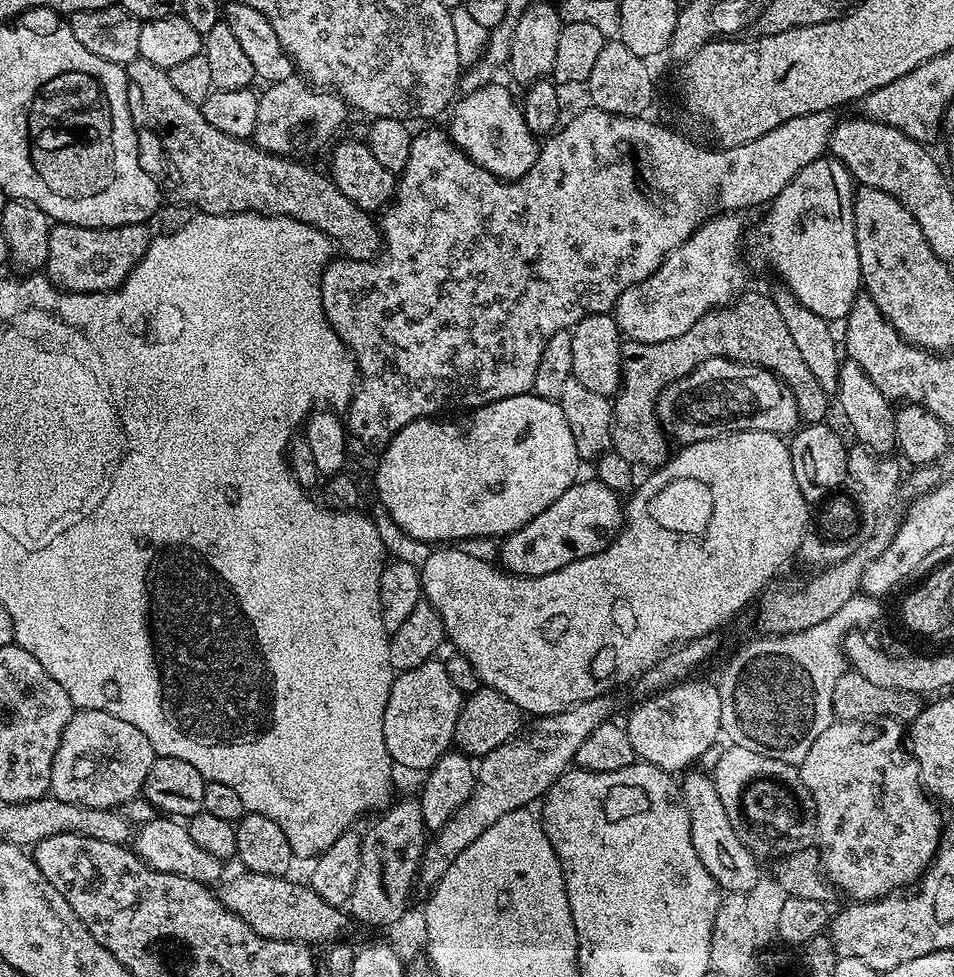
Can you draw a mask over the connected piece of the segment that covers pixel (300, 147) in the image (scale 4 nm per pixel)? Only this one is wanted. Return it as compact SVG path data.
M293 74L277 84L268 84L265 89L265 92L259 93L258 122L254 126L251 139L263 152L269 152L275 156L304 158L307 152L316 151L343 126L344 115L350 112L349 105L344 103L343 98L337 92L313 86L299 74Z

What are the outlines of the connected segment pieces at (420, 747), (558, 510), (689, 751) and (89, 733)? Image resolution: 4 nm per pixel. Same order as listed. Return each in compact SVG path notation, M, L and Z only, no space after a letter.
M430 659L422 666L414 666L414 670L399 673L390 686L390 698L386 698L386 712L382 722L386 750L393 765L400 767L401 764L404 768L421 770L435 766L453 743L461 703L462 694L454 686L454 682L450 682L450 677L446 675L446 666L439 659Z
M599 478L581 479L562 494L538 518L526 522L509 536L503 537L498 544L498 564L513 576L541 576L570 562L590 558L598 554L615 537L622 527L622 500L616 491L608 488Z
M688 678L683 682L674 683L671 687L665 688L655 694L644 698L640 705L628 716L626 727L630 746L634 746L637 757L643 763L658 766L664 772L673 774L683 773L689 769L695 760L700 760L712 747L717 747L716 739L721 739L722 711L721 699L717 685L711 680L694 680Z
M102 710L73 711L70 722L62 730L62 738L58 742L58 750L54 754L54 762L50 770L50 792L55 799L71 804L81 804L91 808L115 808L130 802L141 795L144 782L150 774L150 766L157 754L150 746L150 738L138 730L130 722L122 722L122 718L114 718L114 714Z

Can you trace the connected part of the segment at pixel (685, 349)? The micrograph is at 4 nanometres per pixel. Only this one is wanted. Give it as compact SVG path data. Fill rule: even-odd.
M750 292L737 296L722 308L702 314L702 318L698 318L698 322L694 322L686 334L678 334L678 338L670 338L666 342L625 339L621 343L622 379L620 390L612 400L611 451L629 460L633 466L649 464L649 469L659 468L666 459L666 436L656 418L656 399L668 384L690 374L710 358L726 358L762 366L793 390L816 388L814 376L807 369L806 361L798 354L790 338L790 330L786 330L786 322L782 322L782 314L778 314L778 306L774 306L771 295L759 296L756 292Z

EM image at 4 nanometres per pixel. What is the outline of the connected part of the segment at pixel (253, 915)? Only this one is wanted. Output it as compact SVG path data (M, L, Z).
M245 871L243 875L236 876L233 880L225 879L219 885L218 895L226 910L238 914L238 918L242 918L242 922L250 925L262 938L289 940L309 946L328 946L339 941L343 937L340 935L350 925L347 911L330 906L330 902L326 902L307 883L295 884L292 878L250 871Z

